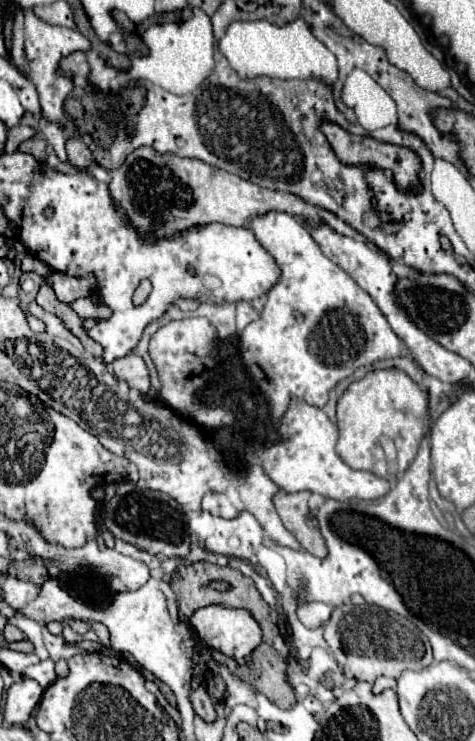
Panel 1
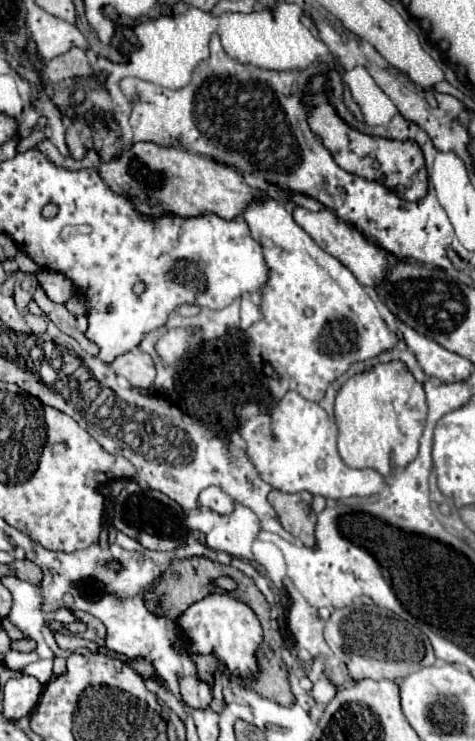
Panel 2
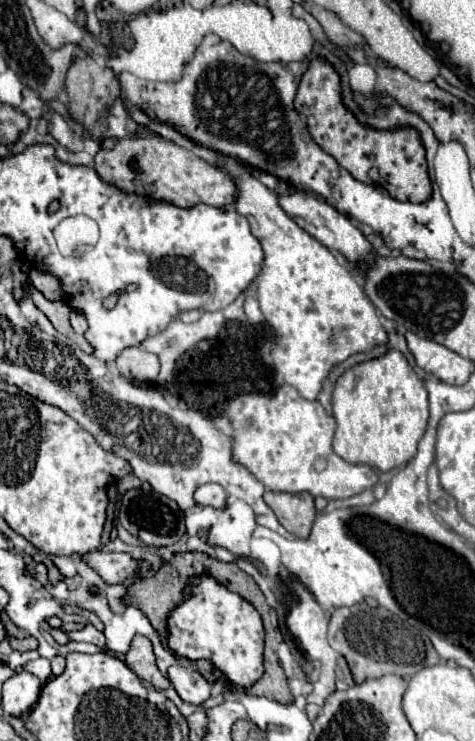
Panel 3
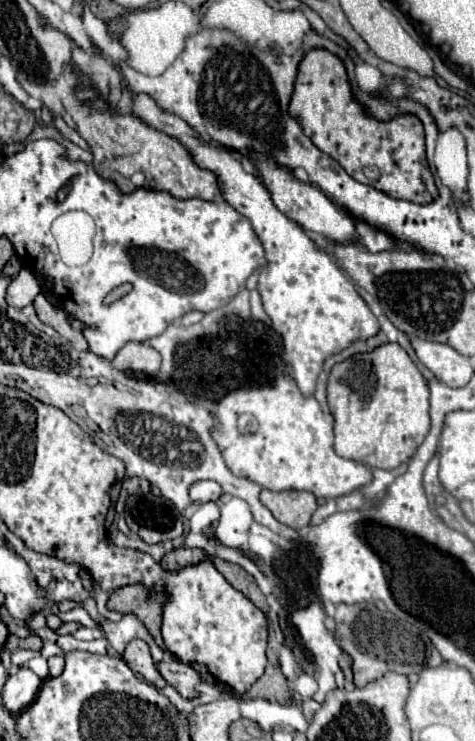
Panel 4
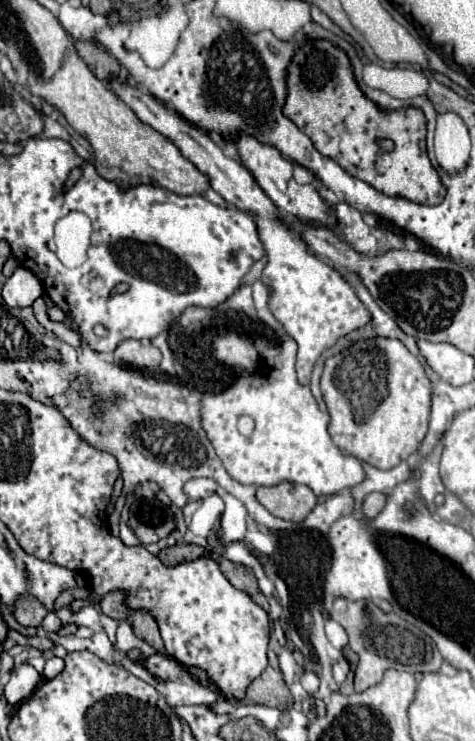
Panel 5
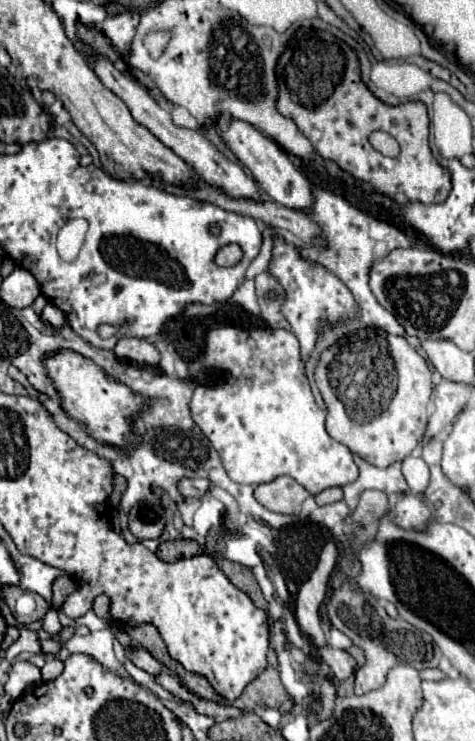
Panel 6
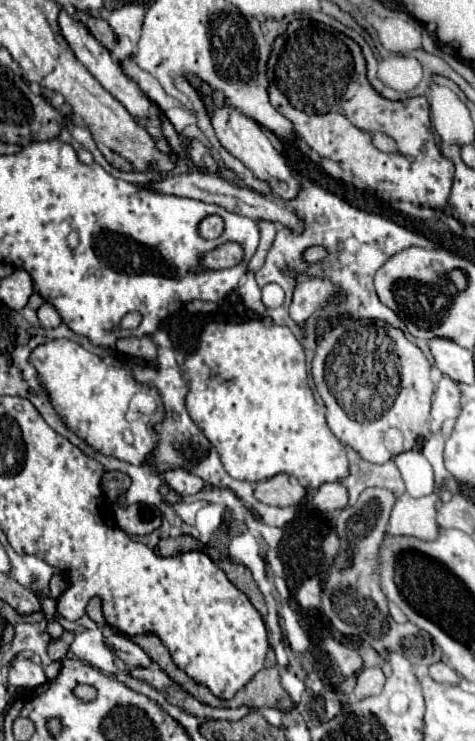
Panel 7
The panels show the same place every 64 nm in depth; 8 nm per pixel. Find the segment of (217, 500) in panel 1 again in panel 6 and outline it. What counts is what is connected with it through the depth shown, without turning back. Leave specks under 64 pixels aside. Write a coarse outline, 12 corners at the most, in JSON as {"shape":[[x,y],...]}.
{"shape":[[184,478],[178,490],[184,498],[200,498],[208,490],[208,480]]}

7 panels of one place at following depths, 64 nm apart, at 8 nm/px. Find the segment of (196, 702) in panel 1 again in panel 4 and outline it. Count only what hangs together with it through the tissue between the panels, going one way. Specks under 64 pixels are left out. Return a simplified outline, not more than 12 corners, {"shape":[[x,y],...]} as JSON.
{"shape":[[162,660],[156,670],[182,696],[196,696],[200,676],[190,664]]}

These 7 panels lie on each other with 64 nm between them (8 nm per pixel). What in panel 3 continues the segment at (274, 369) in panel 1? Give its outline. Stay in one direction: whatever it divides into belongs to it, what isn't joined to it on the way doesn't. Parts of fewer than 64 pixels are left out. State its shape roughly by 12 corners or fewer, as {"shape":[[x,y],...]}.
{"shape":[[246,170],[234,208],[276,384],[316,400],[336,362],[388,340],[354,272]]}

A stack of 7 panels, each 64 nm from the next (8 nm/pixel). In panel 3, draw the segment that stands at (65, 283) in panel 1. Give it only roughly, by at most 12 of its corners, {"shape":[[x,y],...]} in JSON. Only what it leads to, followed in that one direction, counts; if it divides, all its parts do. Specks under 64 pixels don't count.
{"shape":[[28,272],[36,290],[48,300],[62,300],[60,282],[56,276]]}

